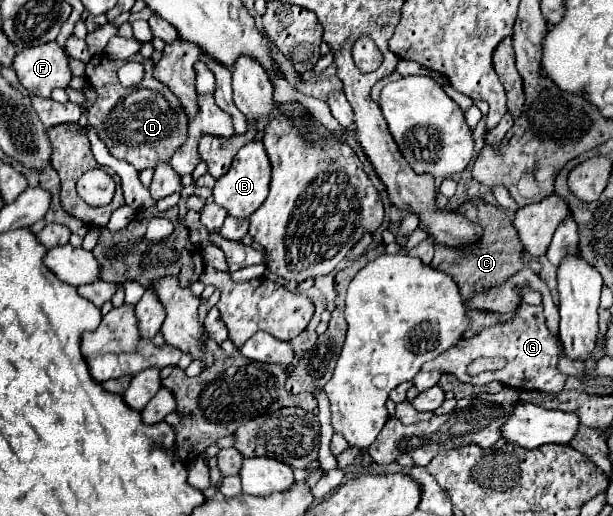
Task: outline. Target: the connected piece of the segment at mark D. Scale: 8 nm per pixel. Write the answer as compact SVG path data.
M140 53L132 59L146 65L144 83L132 89L124 89L116 75L124 61L112 61L103 55L88 61L86 77L98 91L98 99L88 111L88 123L98 127L102 141L108 145L114 157L124 159L142 171L146 167L154 167L156 161L170 161L172 155L188 141L188 117L178 97L166 85L154 79L152 59L142 59Z

